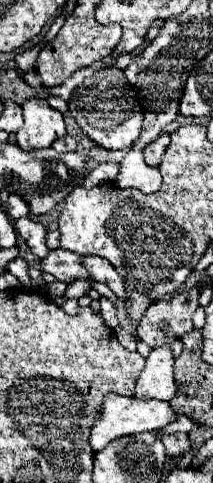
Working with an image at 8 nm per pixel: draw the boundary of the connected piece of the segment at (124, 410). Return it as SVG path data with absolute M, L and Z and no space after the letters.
M111 392L103 400L101 418L91 428L89 442L91 442L91 448L99 452L115 438L121 438L127 434L139 434L139 432L157 432L175 420L177 420L177 412L171 408L167 400L139 400L135 396L121 396Z

